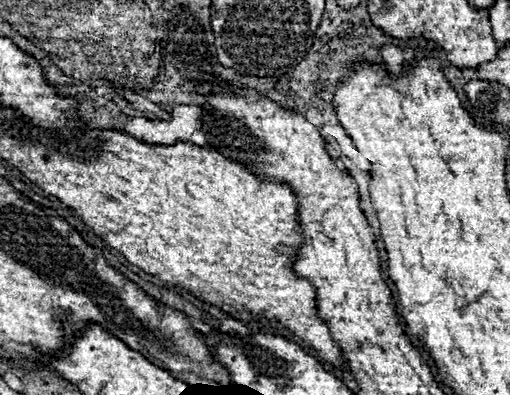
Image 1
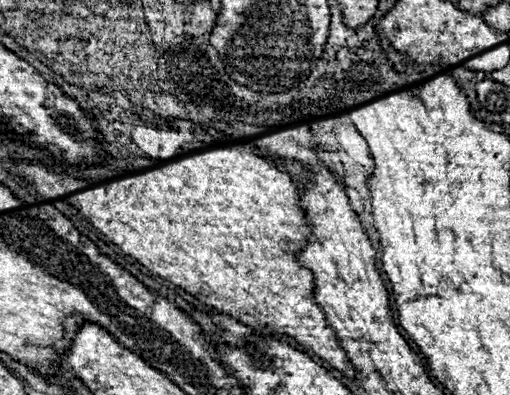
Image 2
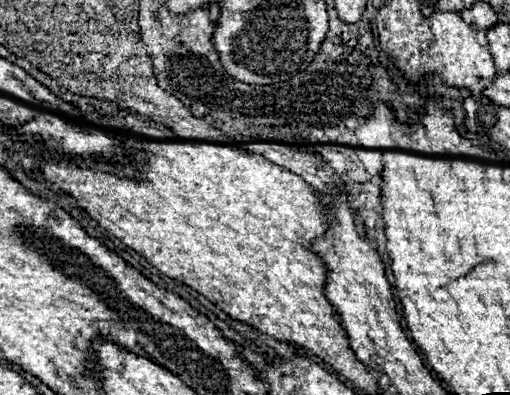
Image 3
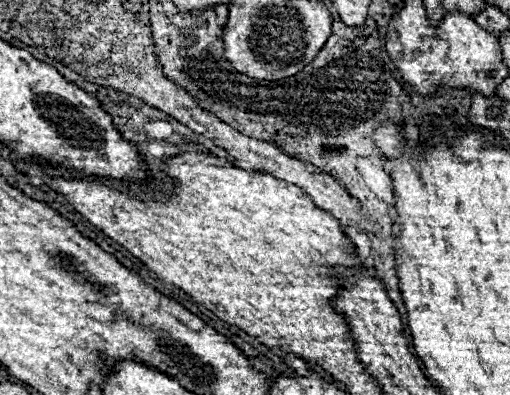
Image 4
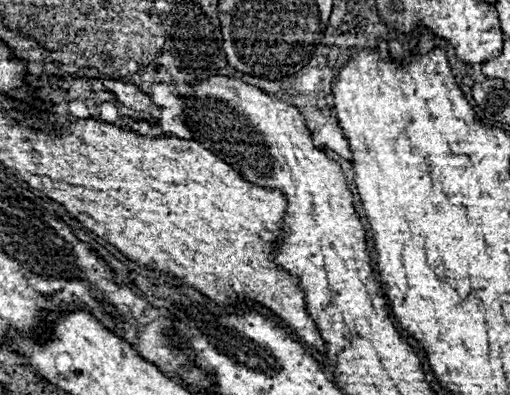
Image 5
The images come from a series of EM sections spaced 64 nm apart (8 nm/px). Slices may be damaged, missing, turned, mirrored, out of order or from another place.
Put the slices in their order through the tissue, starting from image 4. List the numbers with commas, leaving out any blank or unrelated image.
4, 3, 2, 1, 5

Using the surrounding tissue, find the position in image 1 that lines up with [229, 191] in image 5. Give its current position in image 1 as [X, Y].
[234, 195]

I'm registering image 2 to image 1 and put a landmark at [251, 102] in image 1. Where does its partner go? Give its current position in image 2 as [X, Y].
[244, 111]

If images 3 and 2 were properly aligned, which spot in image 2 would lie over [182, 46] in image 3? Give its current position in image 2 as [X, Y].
[186, 47]

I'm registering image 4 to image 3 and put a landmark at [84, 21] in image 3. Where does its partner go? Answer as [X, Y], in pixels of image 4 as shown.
[94, 10]

